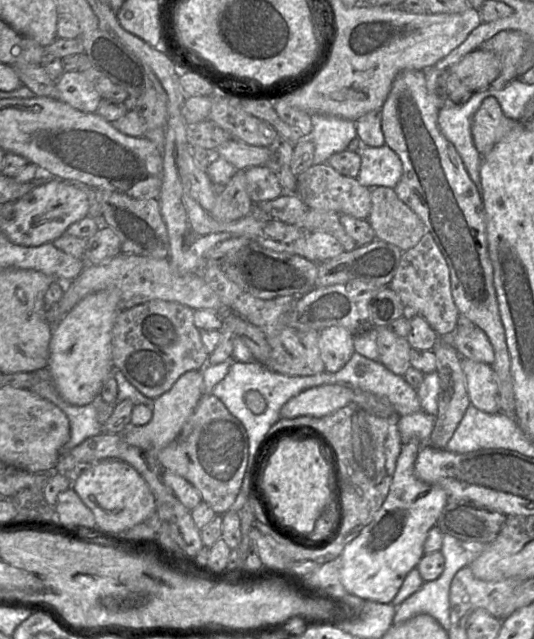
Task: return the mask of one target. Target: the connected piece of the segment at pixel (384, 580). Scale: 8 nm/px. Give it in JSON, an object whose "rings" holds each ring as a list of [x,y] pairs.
{"rings":[[[412,438],[407,443],[402,445],[400,455],[397,459],[396,469],[393,475],[393,480],[392,480],[390,490],[385,502],[383,503],[379,511],[376,513],[373,521],[363,529],[363,531],[358,535],[358,537],[356,537],[353,541],[351,541],[345,546],[340,556],[340,580],[344,588],[349,594],[359,597],[362,600],[373,601],[373,602],[382,603],[382,604],[389,604],[393,601],[401,585],[403,584],[403,581],[405,577],[407,576],[407,574],[412,569],[417,568],[417,565],[420,559],[423,557],[423,555],[425,555],[423,547],[424,547],[424,543],[427,538],[427,535],[429,531],[436,525],[439,519],[439,516],[441,515],[443,509],[448,503],[449,497],[444,489],[442,489],[439,486],[431,485],[419,480],[414,473],[414,464],[422,446],[423,446],[423,443],[419,441],[418,438]]]}

